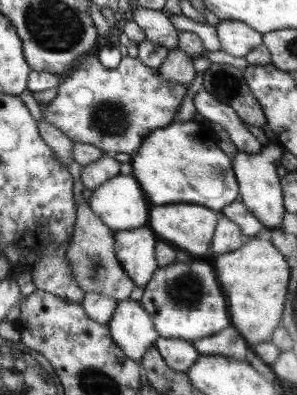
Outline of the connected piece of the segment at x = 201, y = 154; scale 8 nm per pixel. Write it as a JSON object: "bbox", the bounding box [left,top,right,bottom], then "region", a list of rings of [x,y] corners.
{"bbox":[130,120,239,213],"region":[[[194,120],[180,122],[180,124],[172,123],[144,138],[139,150],[132,155],[134,158],[130,158],[131,174],[139,181],[140,186],[144,186],[142,189],[148,196],[148,202],[156,206],[178,203],[196,204],[220,213],[220,210],[238,198],[239,185],[234,173],[234,164],[216,143],[213,132],[206,134],[202,126],[195,124]]]}

